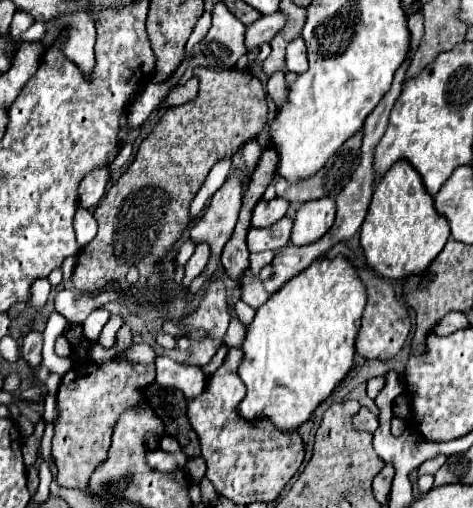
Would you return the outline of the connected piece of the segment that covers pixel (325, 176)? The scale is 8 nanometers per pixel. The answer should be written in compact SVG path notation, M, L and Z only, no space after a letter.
M358 131L354 137L350 137L332 157L330 161L324 165L324 169L320 169L318 173L314 173L310 179L310 183L298 181L296 185L292 183L276 183L278 187L278 197L286 199L286 201L314 201L314 199L322 199L322 197L336 197L346 183L350 181L354 169L360 163L360 143L362 143L362 131Z

